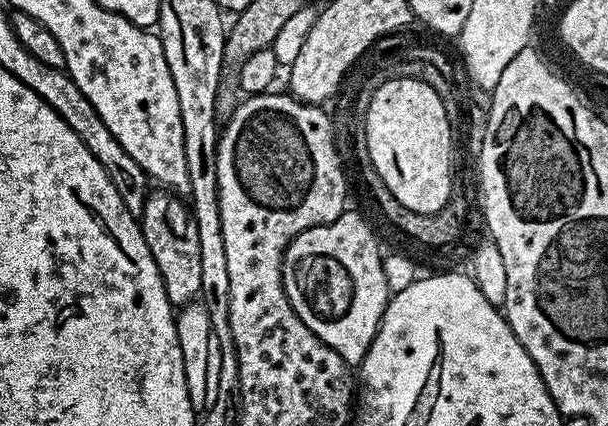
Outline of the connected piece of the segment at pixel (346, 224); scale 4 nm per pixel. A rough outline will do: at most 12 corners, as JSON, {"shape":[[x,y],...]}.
{"shape":[[352,212],[295,236],[281,279],[299,320],[360,364],[391,297]]}

